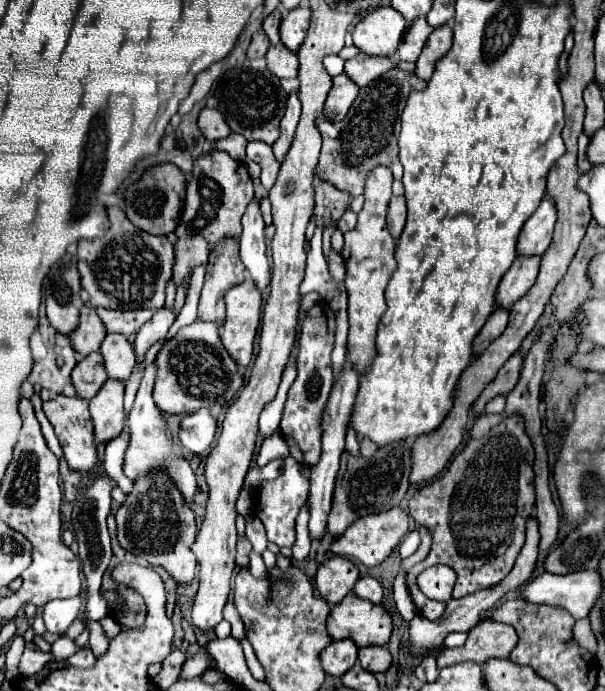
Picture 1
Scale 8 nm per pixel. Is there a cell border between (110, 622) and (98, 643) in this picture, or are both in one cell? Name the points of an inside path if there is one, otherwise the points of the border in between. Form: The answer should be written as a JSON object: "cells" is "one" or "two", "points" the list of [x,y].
{"cells":"two","points":[[98,621],[101,624],[101,627],[103,628],[103,633],[105,633],[105,637],[107,637],[107,639],[110,640]]}

